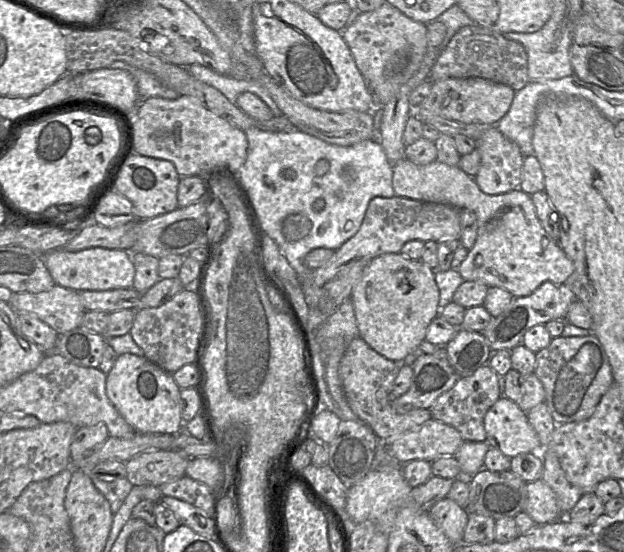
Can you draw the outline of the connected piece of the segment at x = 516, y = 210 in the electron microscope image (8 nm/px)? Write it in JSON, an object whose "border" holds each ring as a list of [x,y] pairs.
{"border":[[[404,158],[393,164],[393,189],[395,196],[449,204],[458,210],[468,209],[475,213],[477,239],[458,267],[464,280],[501,287],[514,297],[522,297],[530,295],[545,281],[568,283],[574,271],[573,262],[541,225],[531,195],[520,188],[489,195],[480,189],[474,177],[457,166],[438,160],[417,165]]]}

